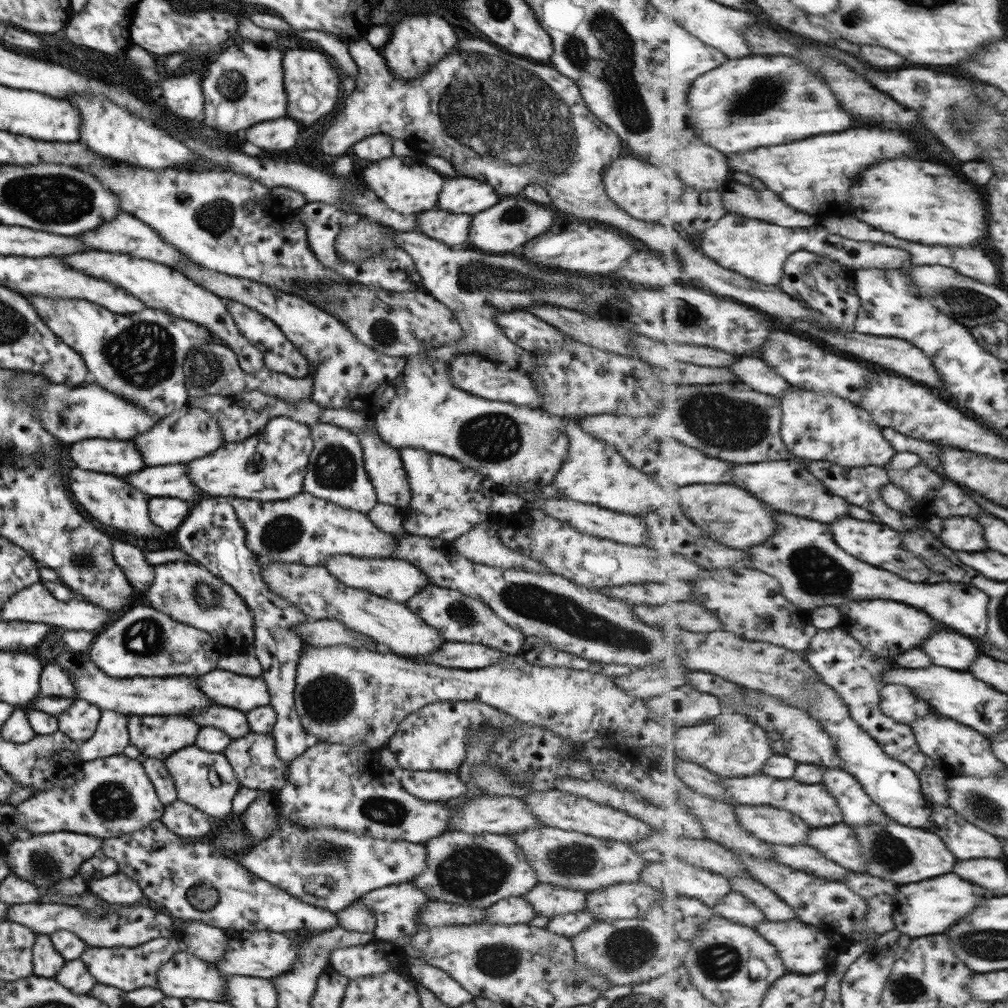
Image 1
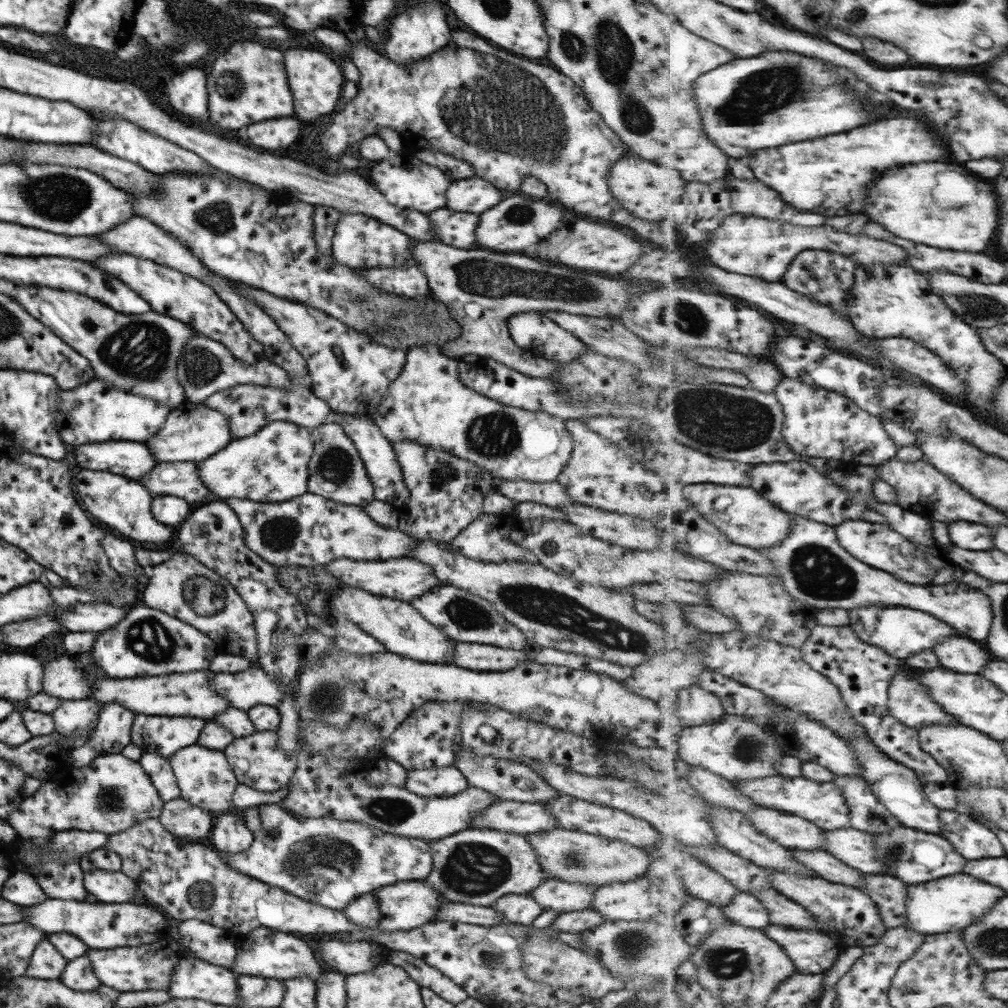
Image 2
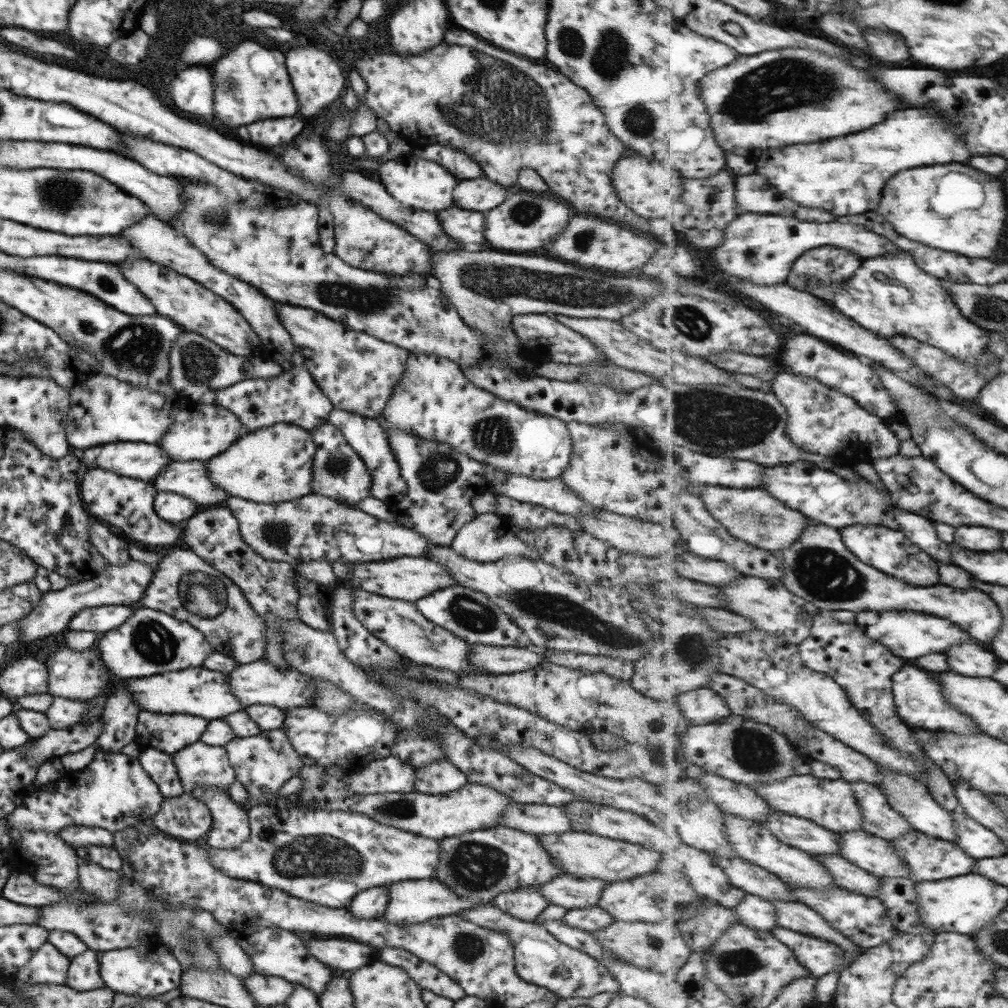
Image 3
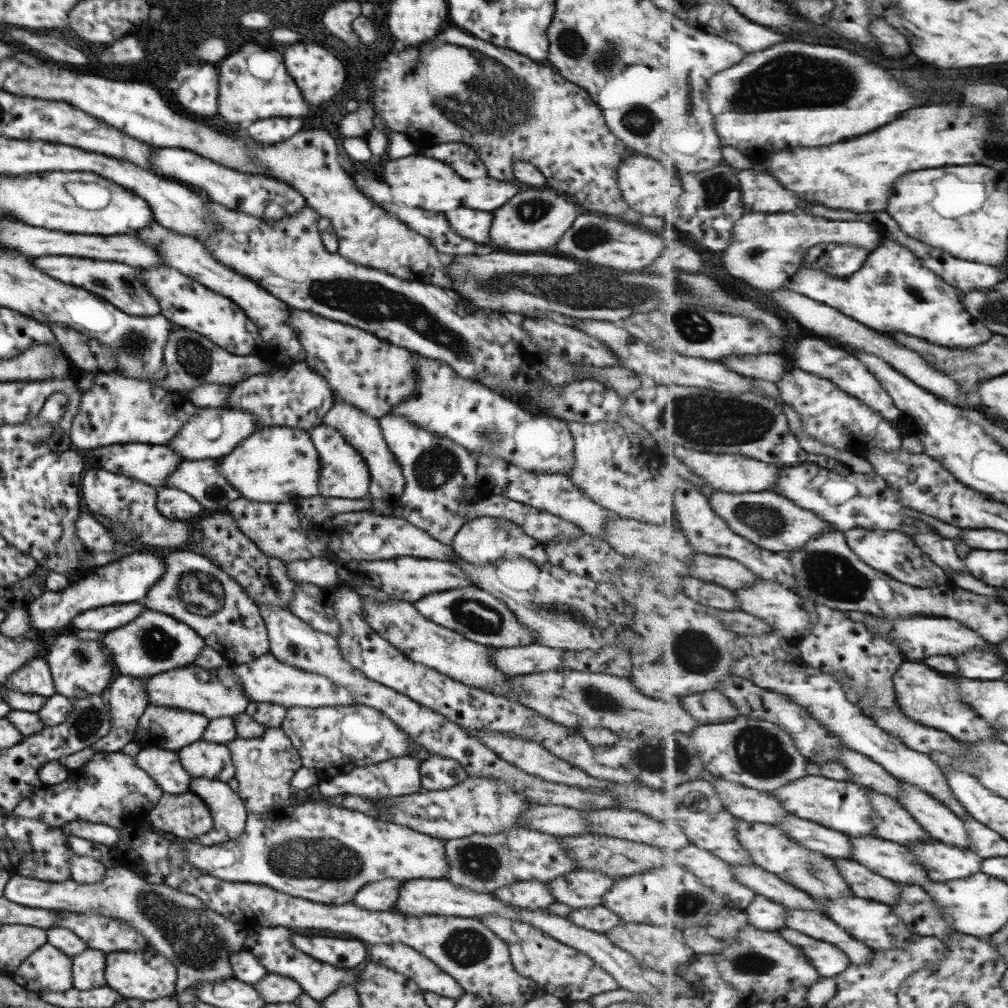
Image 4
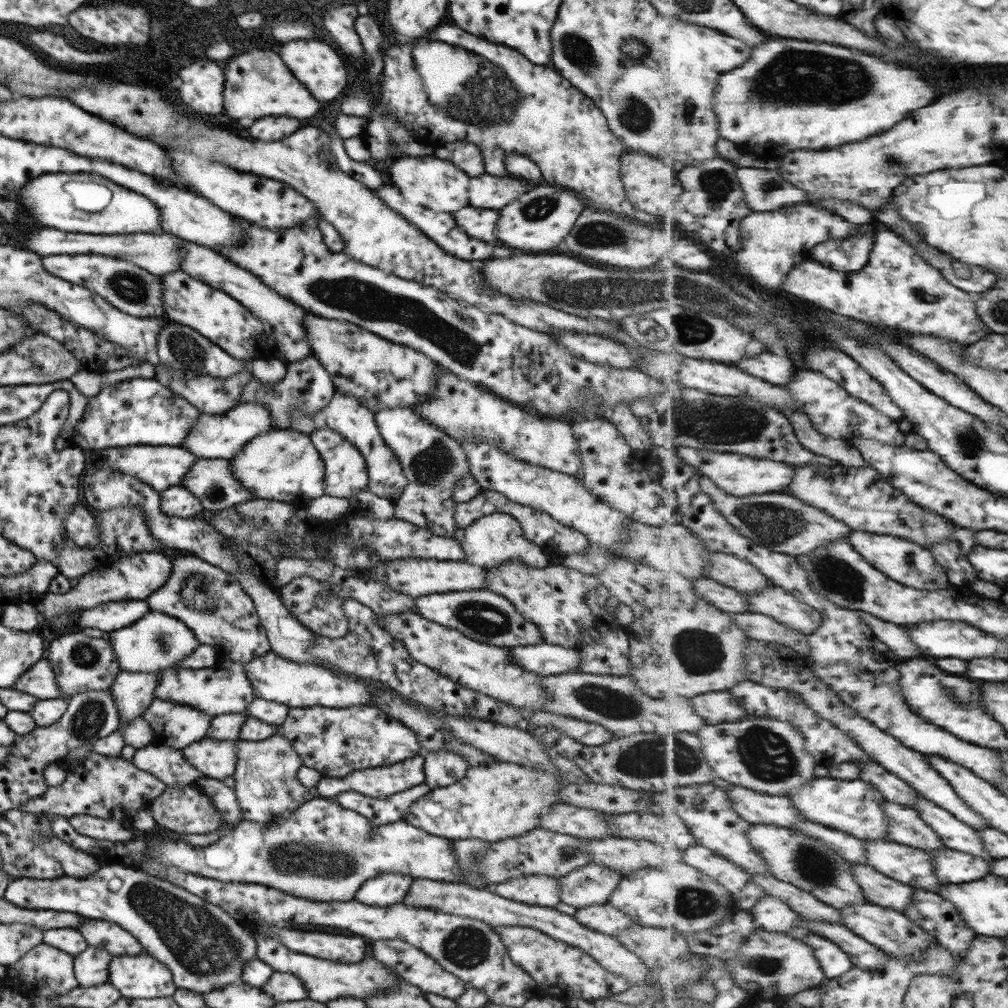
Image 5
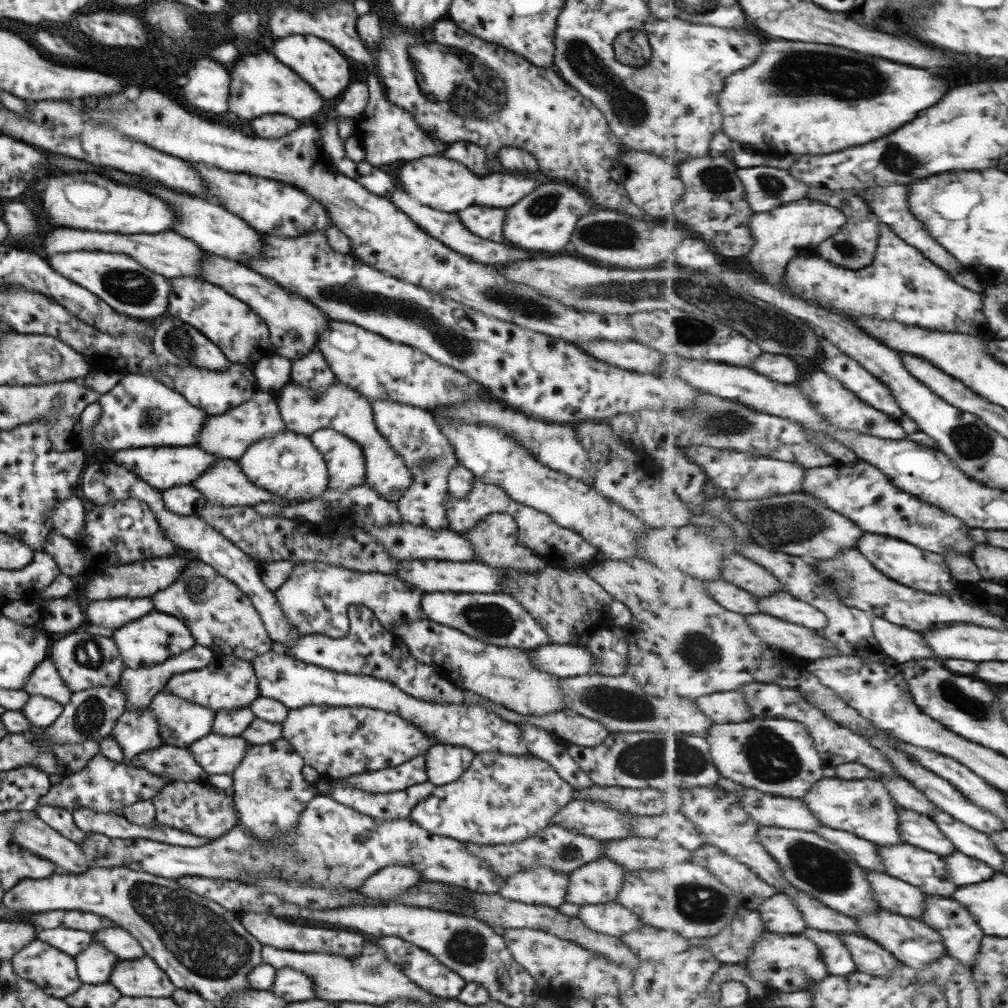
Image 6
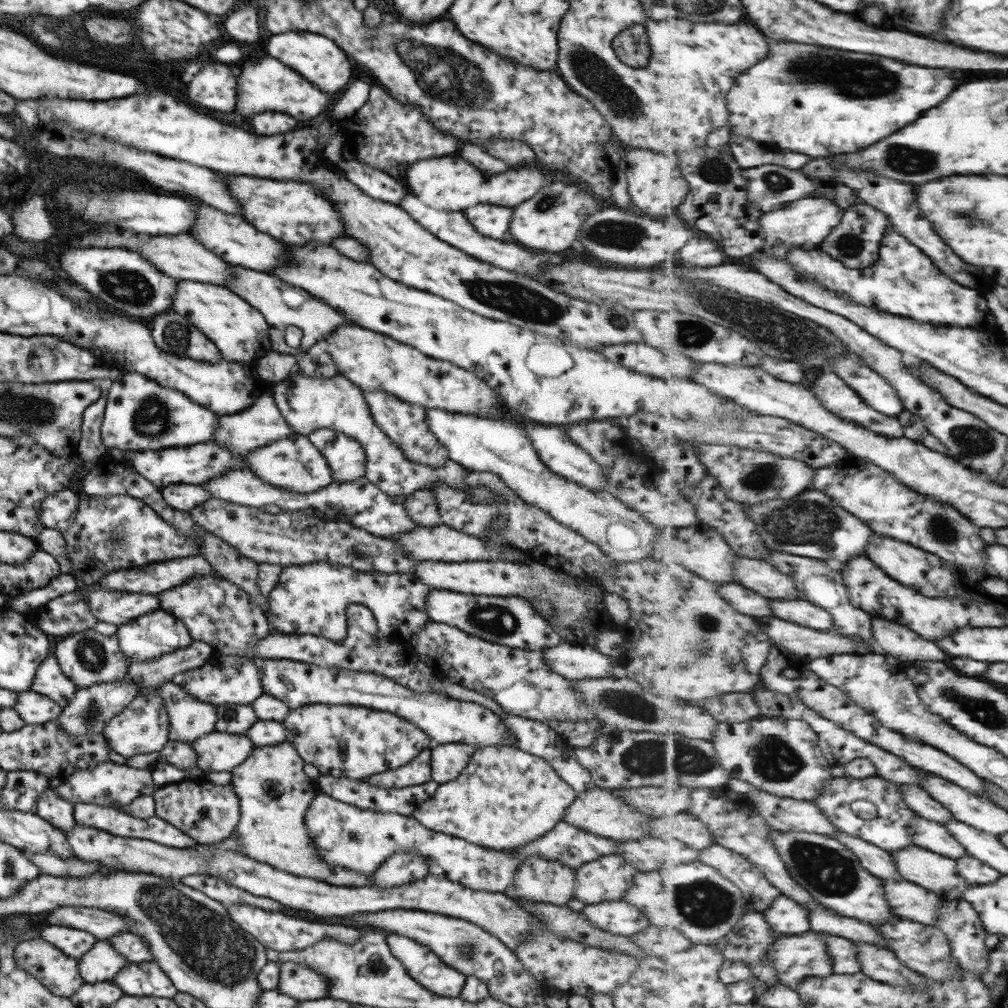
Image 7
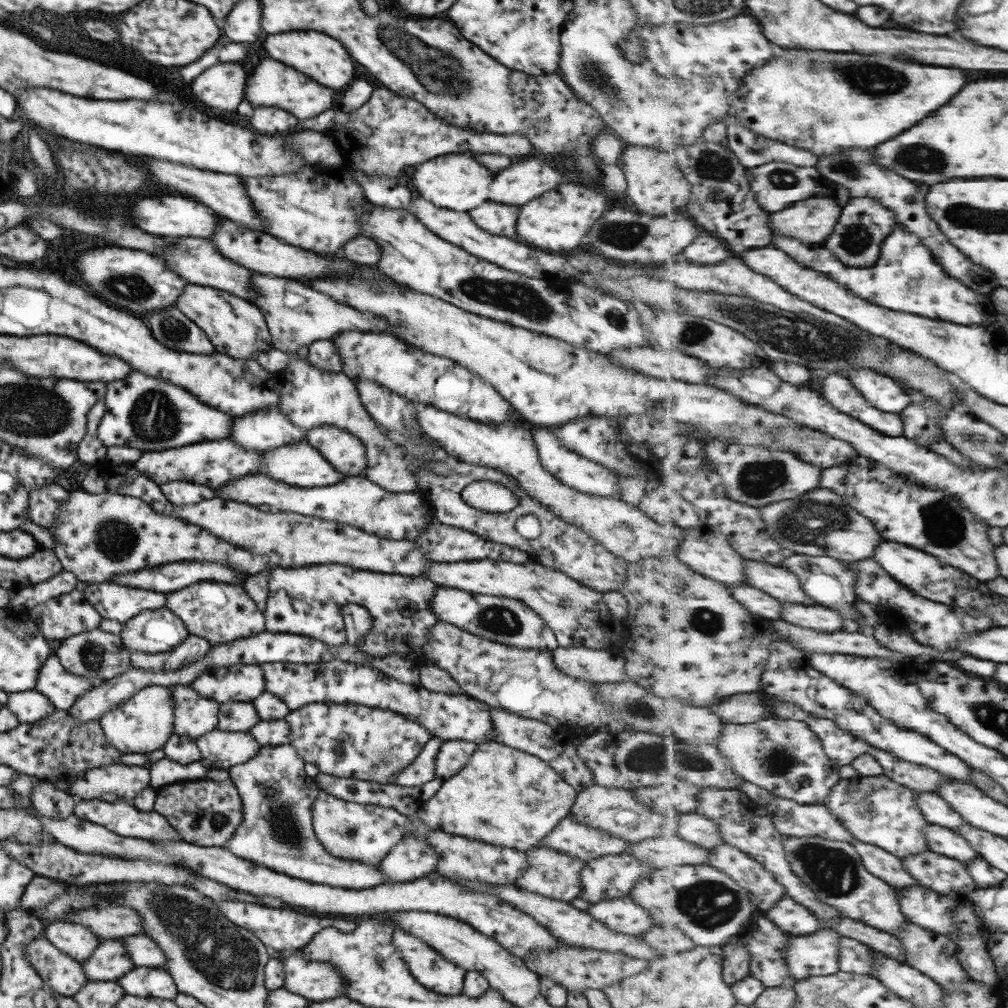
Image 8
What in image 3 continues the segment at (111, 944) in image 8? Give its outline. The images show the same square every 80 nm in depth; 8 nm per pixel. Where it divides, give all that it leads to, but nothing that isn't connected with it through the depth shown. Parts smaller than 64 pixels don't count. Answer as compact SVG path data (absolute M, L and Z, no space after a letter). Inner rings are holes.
M91 949L73 957L66 970L65 985L77 991L103 987L97 964L96 952Z

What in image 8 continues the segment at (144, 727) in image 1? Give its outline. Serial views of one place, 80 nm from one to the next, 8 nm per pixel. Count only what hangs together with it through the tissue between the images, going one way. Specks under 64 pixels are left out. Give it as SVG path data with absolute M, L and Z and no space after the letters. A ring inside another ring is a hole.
M189 685L169 686L173 705L173 733L197 738L216 728L219 703L201 698Z

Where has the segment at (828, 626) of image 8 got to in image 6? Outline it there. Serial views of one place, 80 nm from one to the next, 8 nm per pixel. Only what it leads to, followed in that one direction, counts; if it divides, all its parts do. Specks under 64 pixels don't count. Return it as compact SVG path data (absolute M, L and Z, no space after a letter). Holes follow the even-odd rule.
M787 591L775 593L771 596L760 597L758 600L760 610L771 616L805 626L819 631L827 626L827 616L824 611L808 602L801 602L793 598Z

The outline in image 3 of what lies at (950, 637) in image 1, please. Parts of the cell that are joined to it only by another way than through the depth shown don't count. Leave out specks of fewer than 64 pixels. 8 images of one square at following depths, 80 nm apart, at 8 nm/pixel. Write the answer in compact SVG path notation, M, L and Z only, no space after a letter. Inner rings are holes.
M959 644L949 648L945 654L949 656L949 670L965 676L993 676L999 668L997 656L981 650L977 644Z

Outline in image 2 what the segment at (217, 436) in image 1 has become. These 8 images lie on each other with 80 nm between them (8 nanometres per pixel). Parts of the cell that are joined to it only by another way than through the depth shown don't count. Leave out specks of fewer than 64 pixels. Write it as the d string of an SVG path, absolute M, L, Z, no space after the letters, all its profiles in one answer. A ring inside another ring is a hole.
M185 400L173 412L167 414L161 430L153 438L145 440L155 462L199 462L221 450L231 439L229 423L225 415L211 410L202 403Z

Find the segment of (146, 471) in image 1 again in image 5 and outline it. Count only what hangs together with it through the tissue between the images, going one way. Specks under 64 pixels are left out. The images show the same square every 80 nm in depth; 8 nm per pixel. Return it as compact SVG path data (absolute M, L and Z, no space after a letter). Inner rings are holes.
M201 459L189 466L181 480L204 508L204 513L215 512L255 499L244 486L239 486L229 470L227 459Z

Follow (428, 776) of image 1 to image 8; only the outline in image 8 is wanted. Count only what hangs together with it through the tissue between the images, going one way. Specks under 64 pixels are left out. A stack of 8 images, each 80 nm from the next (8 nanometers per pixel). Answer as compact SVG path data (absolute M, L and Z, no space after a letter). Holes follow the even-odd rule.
M447 740L441 743L435 755L434 777L445 780L457 774L476 749L474 742Z

